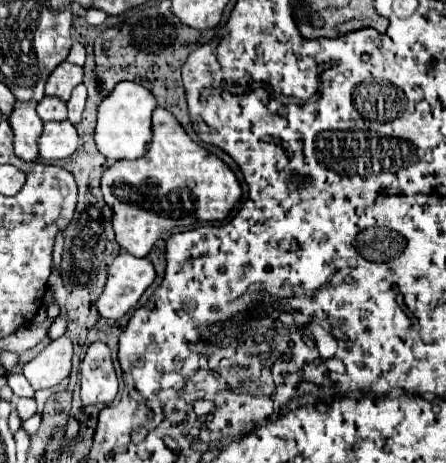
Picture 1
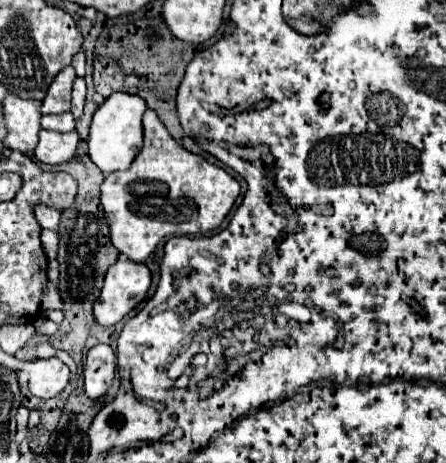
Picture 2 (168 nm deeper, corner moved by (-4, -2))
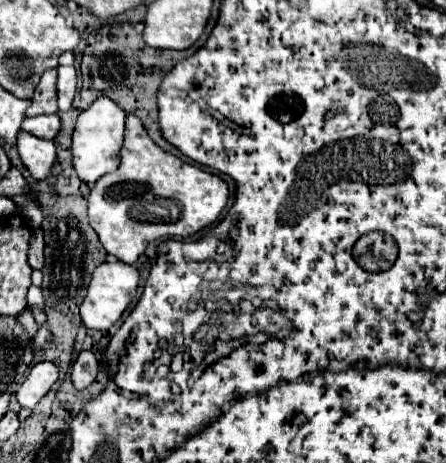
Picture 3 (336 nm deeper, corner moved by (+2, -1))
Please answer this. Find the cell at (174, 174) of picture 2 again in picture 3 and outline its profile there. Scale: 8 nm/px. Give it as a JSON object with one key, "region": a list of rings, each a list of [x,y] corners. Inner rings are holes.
{"region":[[[129,114],[125,122],[125,140],[123,140],[121,154],[119,154],[119,168],[111,174],[101,176],[91,186],[87,216],[89,216],[89,224],[97,232],[107,254],[113,254],[117,260],[125,264],[133,264],[145,252],[149,242],[157,238],[173,238],[173,236],[187,238],[203,230],[205,226],[213,224],[219,218],[221,210],[225,208],[227,198],[229,198],[227,184],[219,176],[205,172],[199,166],[187,164],[169,152],[163,152],[147,136],[147,130],[139,122],[139,118]]]}

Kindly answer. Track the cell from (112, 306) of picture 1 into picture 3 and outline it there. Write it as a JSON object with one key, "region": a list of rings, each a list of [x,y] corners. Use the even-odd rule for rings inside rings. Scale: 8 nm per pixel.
{"region":[[[103,262],[93,272],[89,292],[81,304],[81,320],[91,330],[109,330],[125,312],[125,308],[131,304],[137,292],[139,272],[137,268],[125,264],[125,262]]]}

